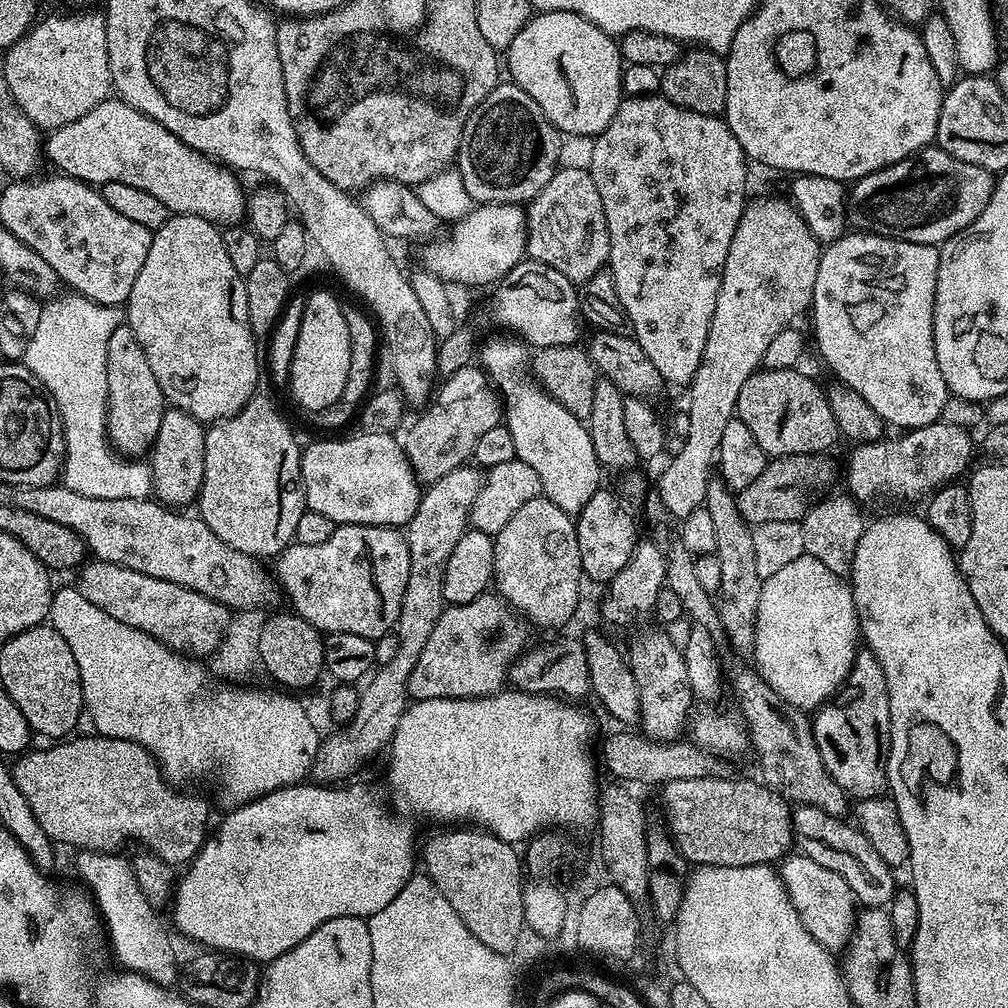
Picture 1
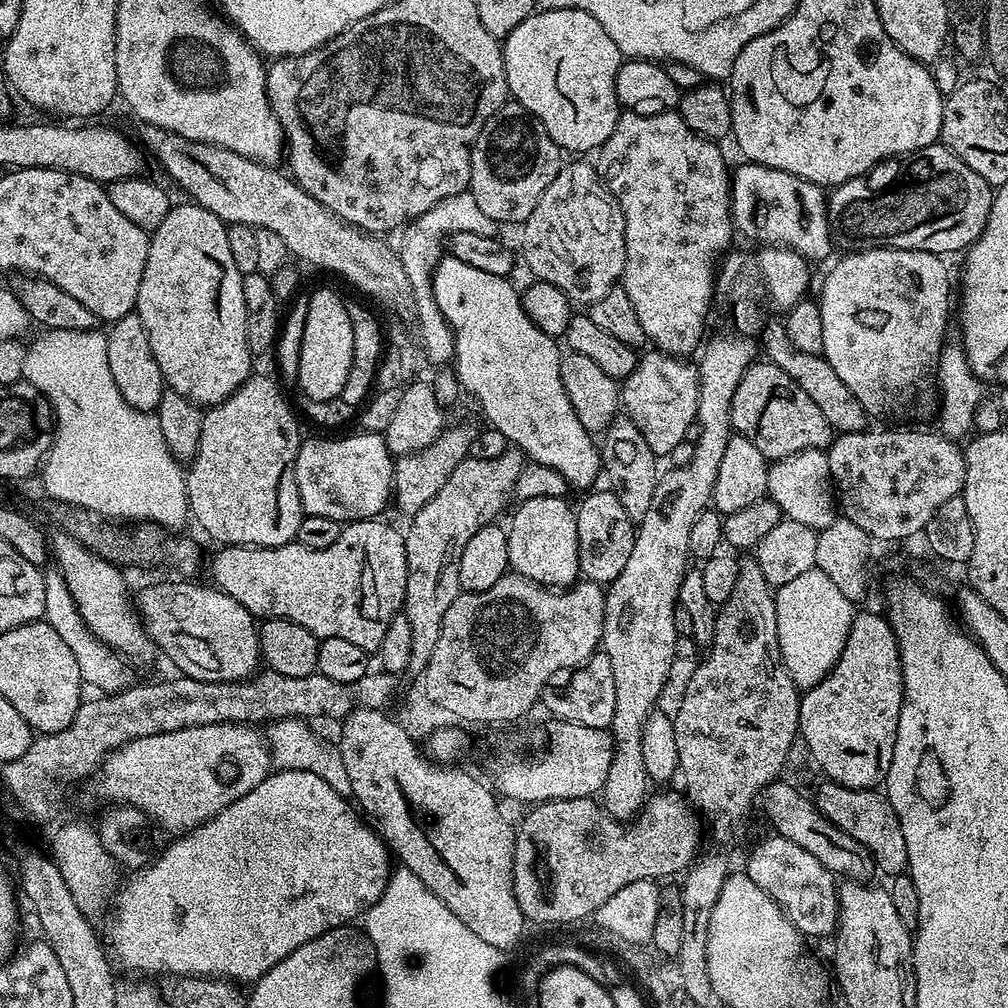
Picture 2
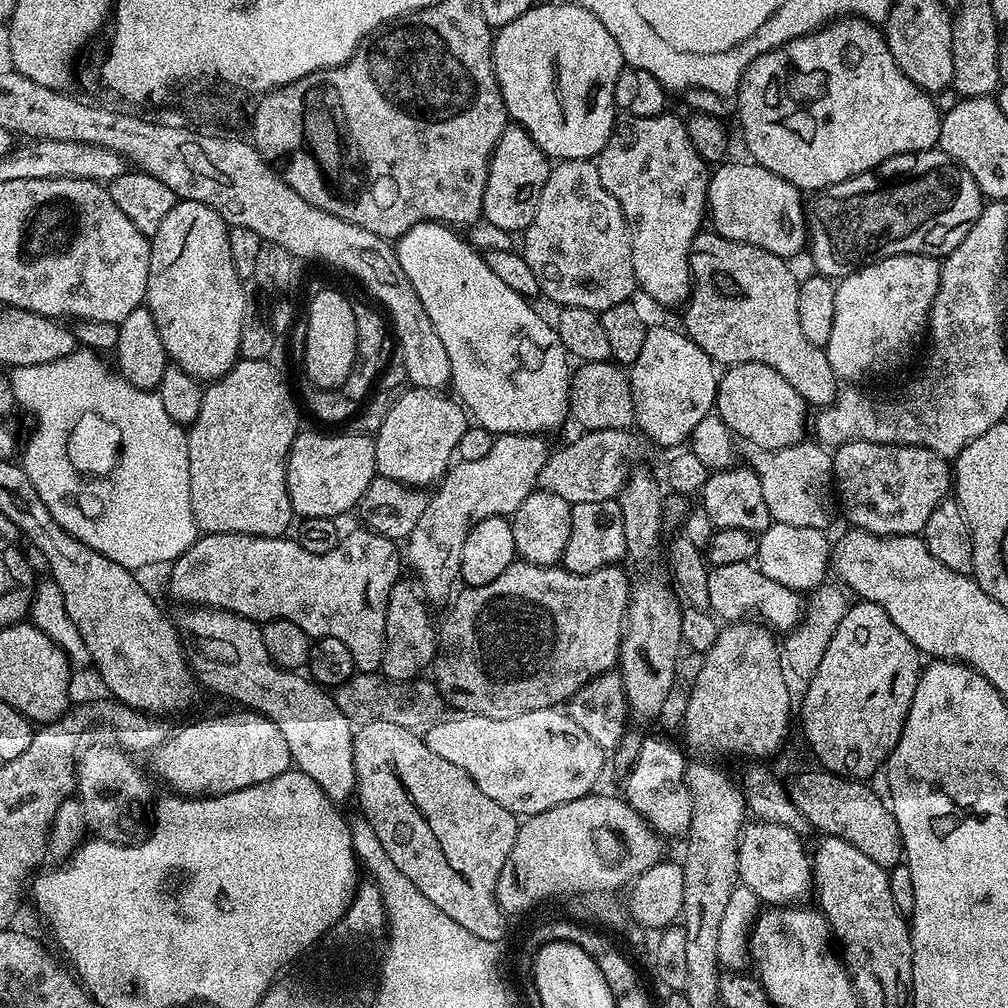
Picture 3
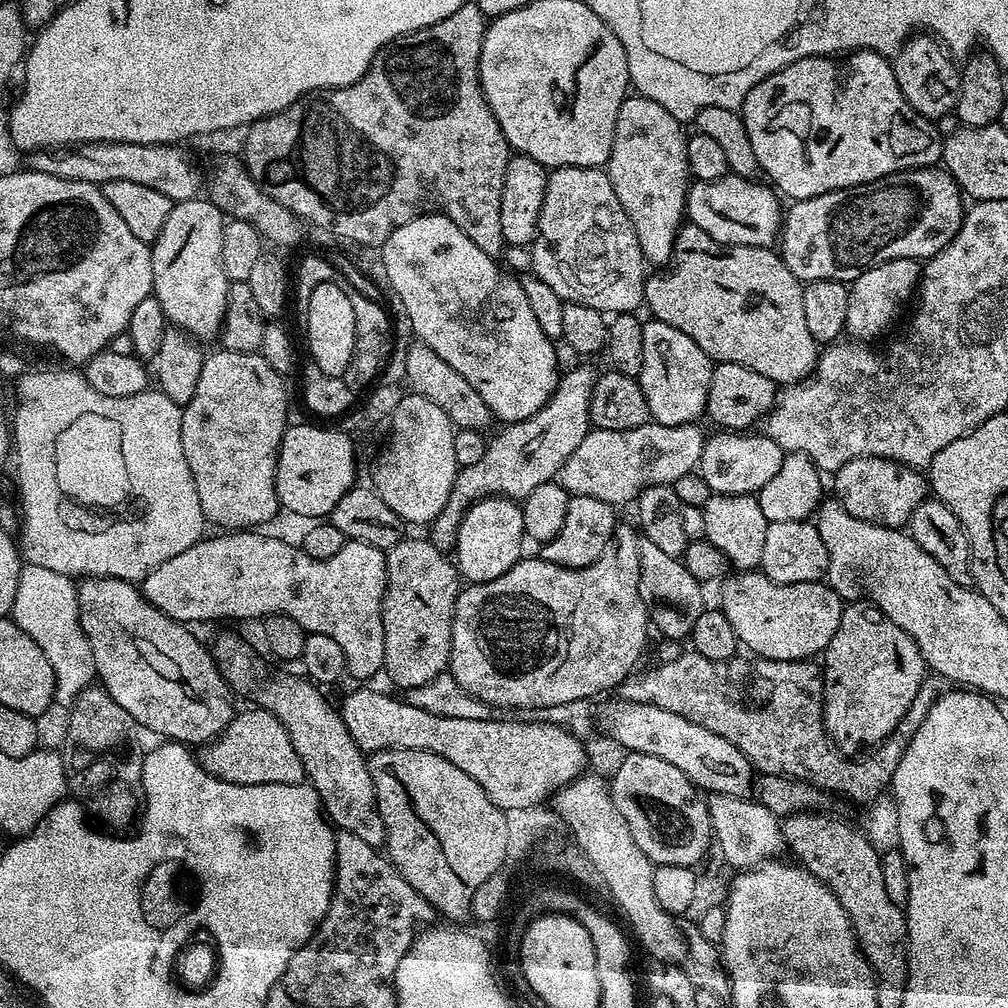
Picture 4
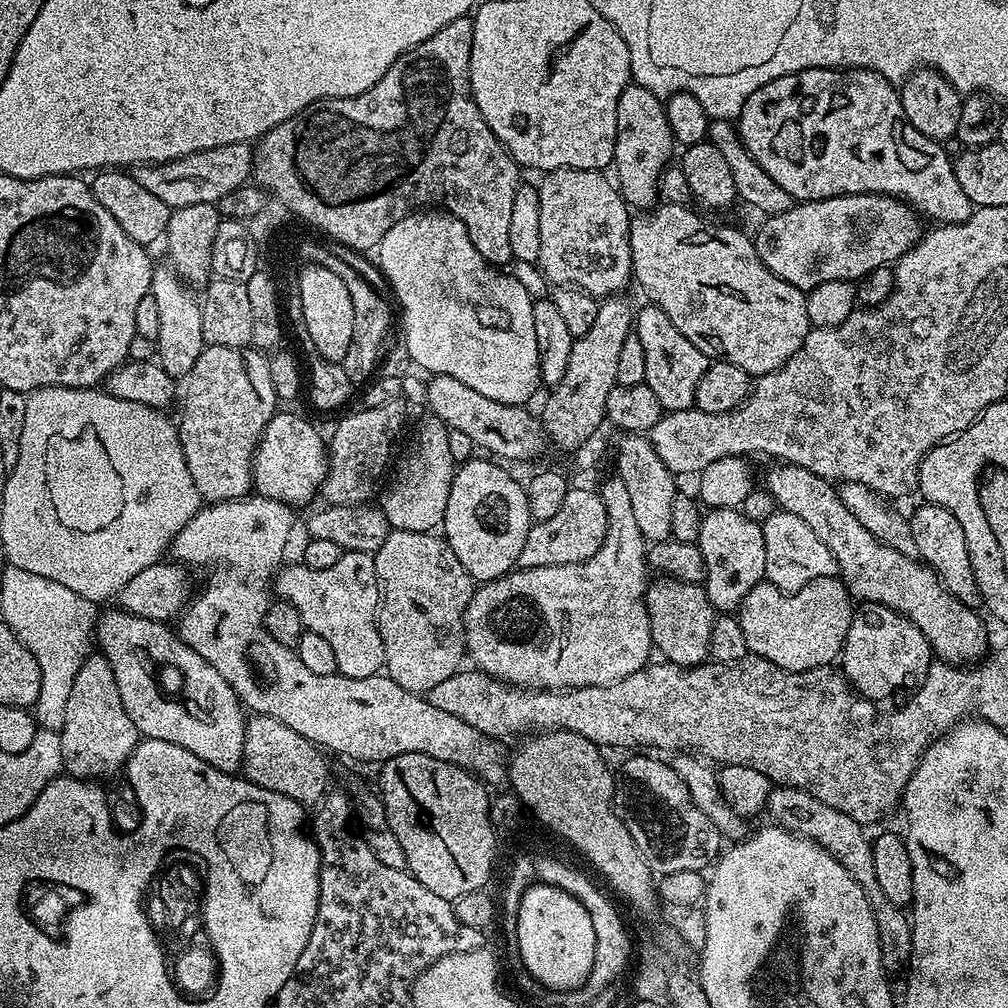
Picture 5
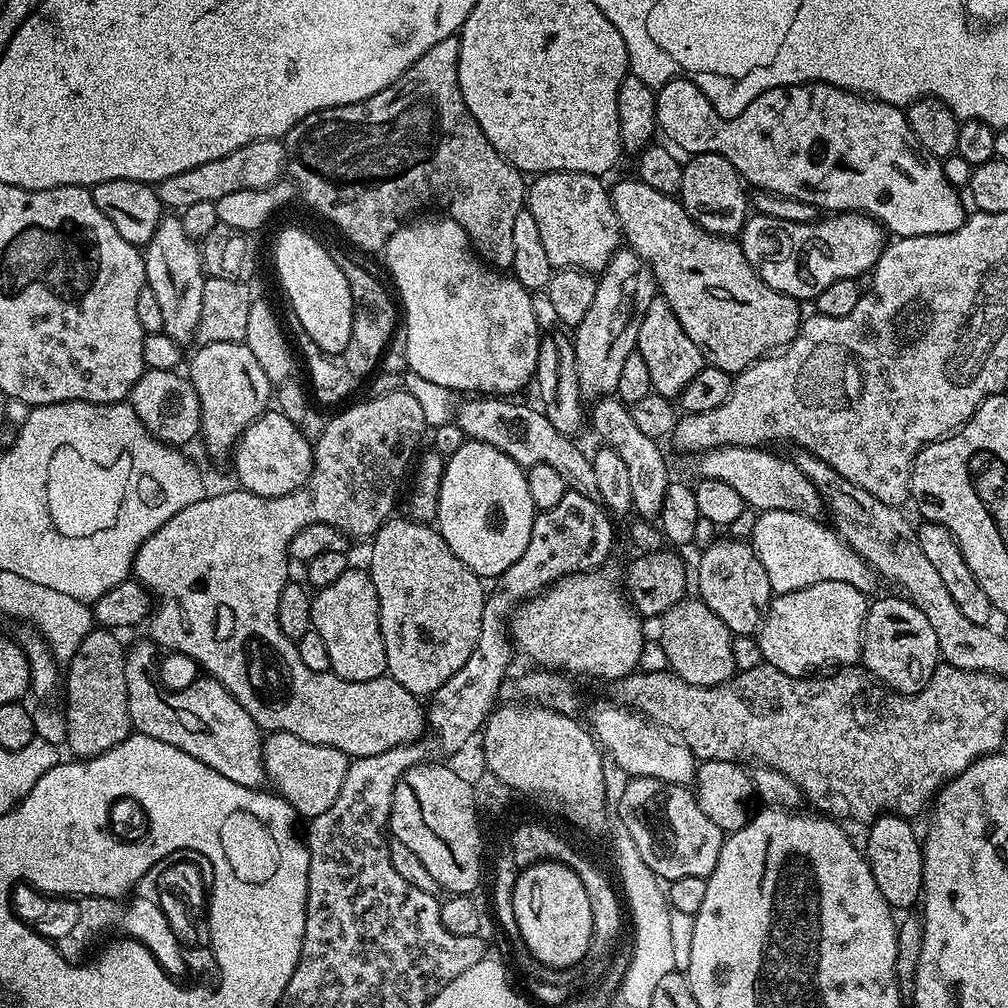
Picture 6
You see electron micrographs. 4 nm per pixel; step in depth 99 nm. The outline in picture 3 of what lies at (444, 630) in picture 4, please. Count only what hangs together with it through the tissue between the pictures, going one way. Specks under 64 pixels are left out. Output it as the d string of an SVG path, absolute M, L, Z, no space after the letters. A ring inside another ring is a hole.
M397 582L393 586L386 602L386 646L382 650L380 672L390 680L417 679L423 673L420 671L435 661L438 647L438 628L428 617L429 605L415 587L412 589L404 583Z

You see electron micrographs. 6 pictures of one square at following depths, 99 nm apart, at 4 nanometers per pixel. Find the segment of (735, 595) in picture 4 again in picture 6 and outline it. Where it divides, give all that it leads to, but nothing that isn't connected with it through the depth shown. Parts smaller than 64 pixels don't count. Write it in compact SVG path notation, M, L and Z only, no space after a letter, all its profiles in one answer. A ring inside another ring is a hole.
M818 582L814 586L806 586L802 590L798 590L797 592L781 592L779 594L773 595L765 613L764 613L764 621L760 624L760 631L758 633L758 639L760 641L760 649L762 650L762 654L764 655L764 663L769 664L770 666L774 666L778 670L782 670L782 674L790 674L791 676L808 676L809 674L815 673L817 670L815 668L820 668L823 664L836 664L832 666L852 666L860 660L860 651L862 650L862 646L864 645L864 619L866 618L866 614L868 613L868 606L870 600L867 595L863 592L859 592L857 588L854 586L850 586L846 582Z

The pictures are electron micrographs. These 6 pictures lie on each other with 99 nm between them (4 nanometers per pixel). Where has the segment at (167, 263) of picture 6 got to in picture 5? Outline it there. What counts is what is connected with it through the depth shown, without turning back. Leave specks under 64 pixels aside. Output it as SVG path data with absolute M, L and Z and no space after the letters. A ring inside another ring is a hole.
M170 266L153 267L152 269L152 290L150 295L158 305L158 315L160 315L160 329L155 343L155 359L160 364L162 370L173 378L186 378L190 370L194 370L194 362L206 347L202 338L202 310L200 300L192 292L185 281L177 276L176 271Z

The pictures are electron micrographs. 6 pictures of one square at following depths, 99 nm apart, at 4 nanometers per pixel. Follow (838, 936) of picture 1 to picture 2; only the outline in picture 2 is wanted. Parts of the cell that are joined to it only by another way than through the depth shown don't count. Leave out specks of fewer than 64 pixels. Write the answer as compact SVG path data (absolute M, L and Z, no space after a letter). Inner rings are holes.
M772 834L748 856L746 874L758 886L765 888L779 904L788 919L802 934L821 932L831 937L840 922L840 894L838 880L834 873L810 850L802 850L798 842L790 842L784 836Z

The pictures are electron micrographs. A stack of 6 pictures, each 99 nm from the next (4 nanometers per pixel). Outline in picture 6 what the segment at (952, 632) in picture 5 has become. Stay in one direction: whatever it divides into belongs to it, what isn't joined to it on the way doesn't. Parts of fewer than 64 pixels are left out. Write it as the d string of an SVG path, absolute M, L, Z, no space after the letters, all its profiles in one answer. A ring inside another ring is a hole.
M722 446L699 453L697 460L700 460L696 464L697 470L700 471L700 480L717 480L734 486L734 490L738 490L738 494L744 499L745 505L755 508L757 513L790 510L803 512L806 516L821 515L822 501L814 482L810 482L810 478L802 474L802 470L793 459L783 460L767 447Z

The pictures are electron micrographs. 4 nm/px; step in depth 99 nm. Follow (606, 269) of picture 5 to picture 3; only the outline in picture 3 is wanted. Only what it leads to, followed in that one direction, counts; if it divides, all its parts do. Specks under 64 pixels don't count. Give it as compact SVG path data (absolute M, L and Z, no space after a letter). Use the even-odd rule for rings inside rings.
M561 160L549 171L546 178L546 186L542 186L542 194L536 203L534 222L530 222L530 226L524 229L522 239L524 239L524 248L522 247L524 261L530 266L530 270L534 270L534 278L538 278L541 293L545 297L548 295L556 303L556 306L585 308L599 314L610 310L610 306L629 303L633 299L632 295L637 295L638 285L634 278L634 258L632 257L630 224L623 210L620 209L620 204L609 194L606 186L602 186L602 178L598 178L598 170L592 160Z

